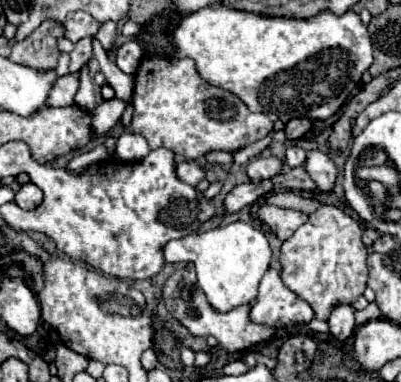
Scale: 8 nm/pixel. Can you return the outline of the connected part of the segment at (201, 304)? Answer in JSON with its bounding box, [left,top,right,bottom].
[162,265,276,353]

